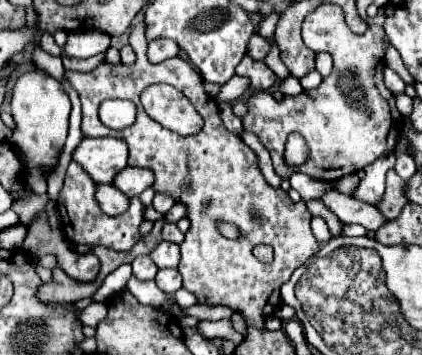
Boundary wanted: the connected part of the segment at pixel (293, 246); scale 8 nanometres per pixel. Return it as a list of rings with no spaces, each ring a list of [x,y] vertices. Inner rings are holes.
[[[139,24],[133,28],[129,44],[133,46],[133,50],[137,52],[137,60],[131,66],[125,64],[109,64],[103,62],[99,64],[93,72],[65,72],[67,80],[75,86],[75,90],[79,92],[81,104],[83,104],[83,122],[81,122],[81,132],[83,136],[113,136],[113,138],[121,138],[127,142],[129,146],[129,166],[139,166],[139,168],[149,168],[155,174],[155,182],[153,182],[153,190],[159,194],[167,194],[173,196],[179,204],[183,204],[187,208],[187,218],[191,222],[189,230],[185,234],[185,240],[181,242],[179,250],[181,250],[181,262],[177,266],[177,270],[183,276],[183,288],[193,292],[197,296],[197,304],[205,304],[205,306],[229,306],[235,314],[241,314],[245,324],[249,328],[265,328],[265,320],[275,312],[275,308],[279,306],[279,288],[281,284],[285,284],[289,280],[289,276],[293,274],[293,270],[297,270],[299,266],[303,266],[311,256],[315,256],[319,252],[319,242],[315,240],[313,232],[311,232],[311,214],[305,208],[305,202],[291,202],[291,198],[287,196],[287,192],[283,192],[281,188],[273,188],[265,182],[261,170],[259,170],[259,160],[257,154],[233,132],[229,132],[219,116],[219,104],[215,102],[215,98],[207,96],[203,90],[203,80],[201,76],[195,72],[195,68],[181,60],[181,58],[169,58],[165,62],[159,64],[151,64],[145,56],[147,52],[147,40],[145,40],[145,26]],[[151,84],[171,84],[177,90],[181,90],[191,104],[195,106],[195,110],[201,114],[203,118],[203,128],[201,132],[193,134],[193,136],[179,136],[173,134],[171,130],[165,130],[161,124],[157,124],[155,120],[151,120],[145,110],[141,110],[141,102],[139,102],[139,94],[151,86]],[[107,98],[119,98],[119,100],[131,100],[137,106],[137,120],[135,124],[131,124],[129,128],[123,130],[109,130],[101,124],[97,110],[99,104]],[[257,208],[257,212],[261,214],[259,220],[251,220],[251,210]],[[219,222],[229,222],[235,224],[239,228],[239,238],[229,240],[225,238],[217,224]],[[257,244],[269,244],[273,246],[275,252],[275,260],[271,264],[263,264],[253,256],[253,246]]]

